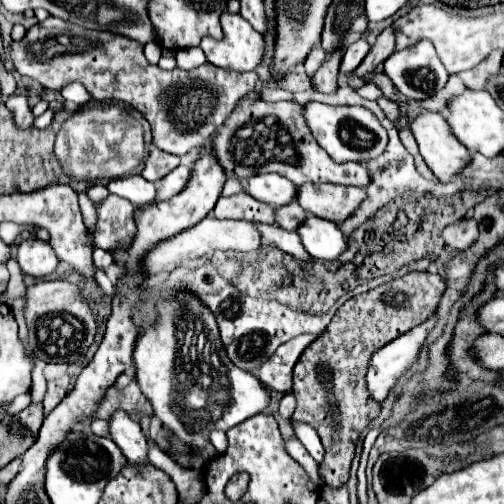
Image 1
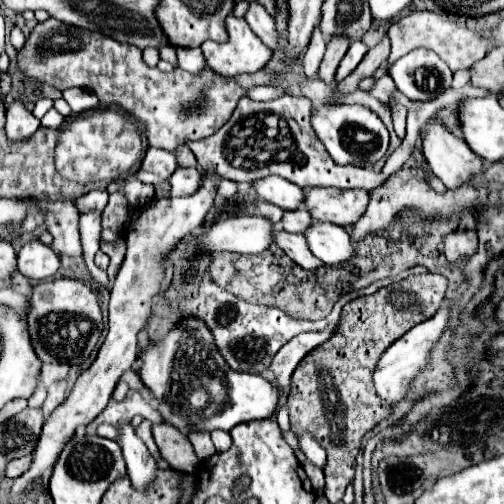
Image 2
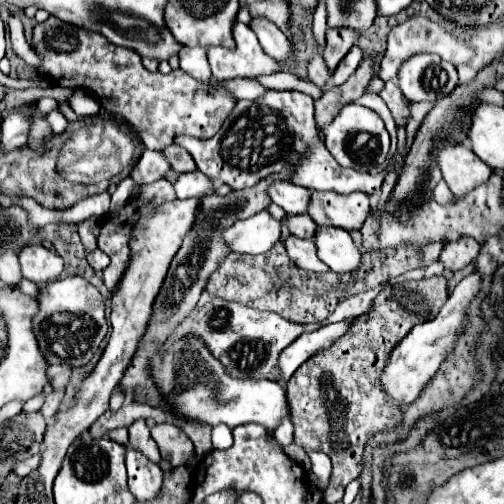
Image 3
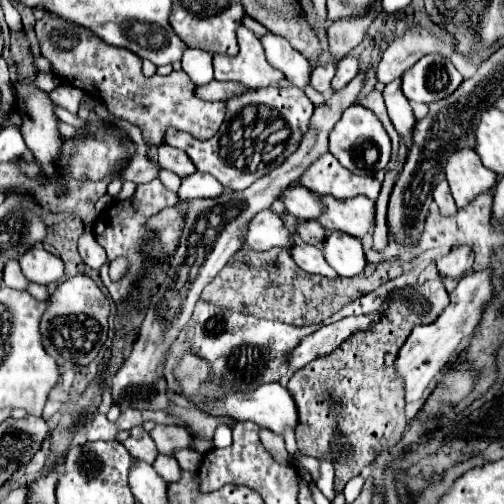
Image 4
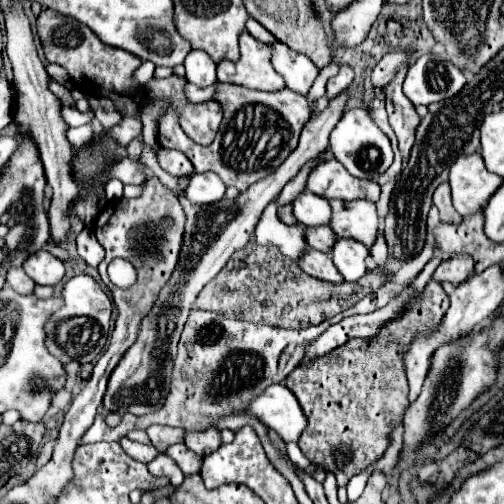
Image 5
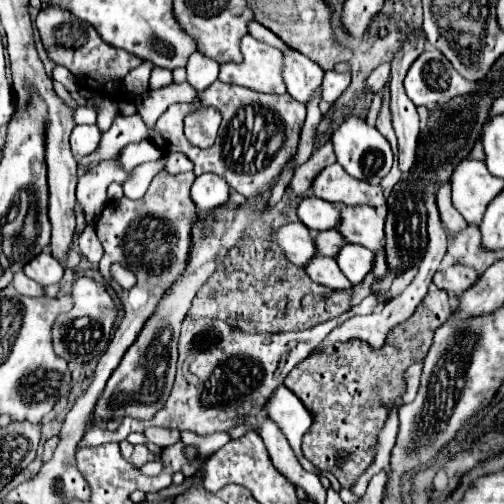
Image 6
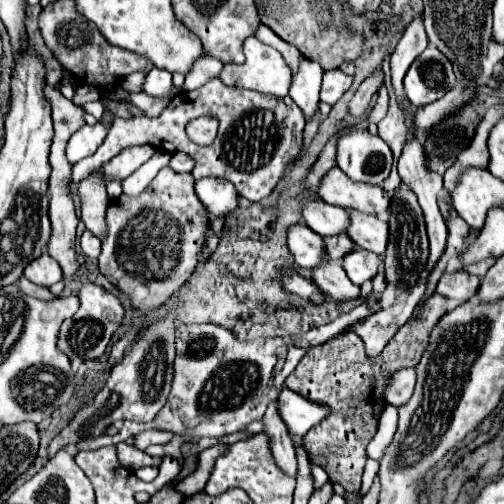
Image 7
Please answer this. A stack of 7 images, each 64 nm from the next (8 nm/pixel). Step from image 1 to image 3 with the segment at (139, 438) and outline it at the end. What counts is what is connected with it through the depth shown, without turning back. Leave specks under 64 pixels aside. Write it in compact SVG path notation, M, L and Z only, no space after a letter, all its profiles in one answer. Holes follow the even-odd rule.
M128 448L126 454L126 468L128 468L128 488L140 502L152 502L160 494L164 472L158 464L150 462L142 452Z

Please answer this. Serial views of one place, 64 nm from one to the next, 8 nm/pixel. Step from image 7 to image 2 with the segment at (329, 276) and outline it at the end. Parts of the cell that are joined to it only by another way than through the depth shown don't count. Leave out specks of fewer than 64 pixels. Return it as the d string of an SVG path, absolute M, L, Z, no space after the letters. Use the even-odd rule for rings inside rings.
M284 230L276 232L274 238L276 244L280 244L280 248L286 252L288 258L292 258L298 266L302 266L304 270L316 270L322 268L324 264L320 260L316 260L316 256L310 252L308 248L308 240L302 234L290 234Z

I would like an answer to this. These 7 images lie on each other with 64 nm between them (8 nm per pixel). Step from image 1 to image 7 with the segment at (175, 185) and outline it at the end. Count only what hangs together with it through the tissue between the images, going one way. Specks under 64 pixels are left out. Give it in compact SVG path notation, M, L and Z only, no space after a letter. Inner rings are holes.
M204 178L196 182L196 194L214 216L228 216L238 210L238 190L226 178Z

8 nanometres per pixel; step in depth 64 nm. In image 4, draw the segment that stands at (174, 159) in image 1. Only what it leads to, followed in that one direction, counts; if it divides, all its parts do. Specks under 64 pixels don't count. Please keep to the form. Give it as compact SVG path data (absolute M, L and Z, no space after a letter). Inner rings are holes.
M140 148L140 152L136 152L136 154L128 160L128 164L122 168L120 176L122 176L122 180L130 180L130 182L134 182L134 184L142 184L142 182L154 180L154 178L158 176L158 170L160 170L158 162L150 160L150 158L144 154L144 150Z

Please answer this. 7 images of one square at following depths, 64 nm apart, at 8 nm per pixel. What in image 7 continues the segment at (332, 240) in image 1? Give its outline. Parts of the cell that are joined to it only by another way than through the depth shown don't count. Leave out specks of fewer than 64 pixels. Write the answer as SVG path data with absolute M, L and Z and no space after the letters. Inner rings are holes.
M358 248L356 252L344 256L344 270L348 278L358 286L364 284L366 280L372 280L378 274L378 268L380 268L380 258L374 252L364 252L362 248Z

